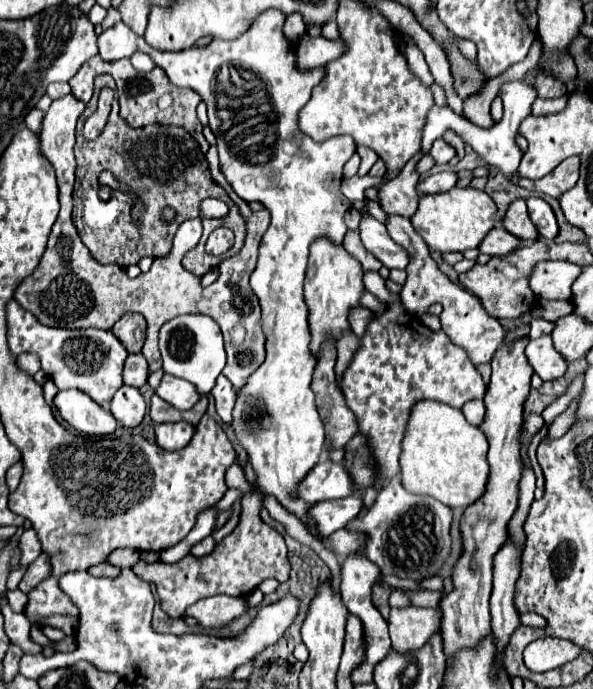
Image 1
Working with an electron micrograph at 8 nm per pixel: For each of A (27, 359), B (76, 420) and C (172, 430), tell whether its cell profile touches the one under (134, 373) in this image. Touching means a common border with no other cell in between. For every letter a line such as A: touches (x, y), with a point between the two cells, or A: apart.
A: apart
B: apart
C: apart

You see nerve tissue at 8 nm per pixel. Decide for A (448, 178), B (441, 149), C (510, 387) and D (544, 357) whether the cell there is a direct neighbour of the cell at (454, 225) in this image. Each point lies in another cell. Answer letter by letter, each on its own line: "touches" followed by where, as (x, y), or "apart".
A: touches (436, 193)
B: apart
C: apart
D: apart

